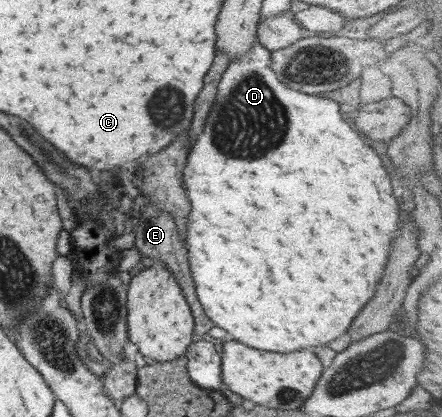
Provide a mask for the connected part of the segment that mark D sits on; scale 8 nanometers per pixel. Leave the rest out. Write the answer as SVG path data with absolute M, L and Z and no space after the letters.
M255 37L255 41L254 41L254 42L253 42L253 43L252 43L252 44L251 44L251 47L252 47L252 48L251 48L251 49L250 49L250 50L249 50L249 51L248 51L248 52L245 52L245 53L244 53L244 54L243 54L243 55L242 55L242 56L241 56L241 57L240 57L240 58L233 58L233 59L232 59L232 60L231 60L231 61L230 61L230 62L228 62L228 64L227 64L227 69L225 69L225 73L223 73L223 74L221 74L221 79L219 79L219 85L217 85L217 97L216 97L216 99L215 99L215 101L214 101L214 103L215 103L215 105L211 105L211 111L210 111L210 113L209 113L209 114L207 114L207 117L206 117L206 120L205 120L205 123L204 123L204 124L203 124L203 131L201 131L201 133L199 133L199 139L195 139L195 143L193 143L193 147L191 147L191 149L189 149L189 153L187 153L187 161L185 161L185 167L183 167L183 171L181 171L181 181L183 181L183 185L185 185L185 197L187 197L187 199L189 199L189 217L187 217L187 237L184 237L184 239L185 239L185 241L184 241L184 245L187 245L187 249L185 249L185 250L186 250L186 251L187 251L187 257L186 257L186 258L187 258L187 263L189 263L189 265L188 265L188 268L189 268L189 271L190 271L190 276L191 276L191 279L192 279L192 280L193 280L193 285L194 285L194 290L195 290L195 293L196 293L196 298L197 298L197 299L198 299L198 302L199 302L199 303L200 303L200 304L201 304L201 307L202 307L202 308L203 308L203 311L204 311L204 312L205 312L205 315L206 315L206 316L207 316L207 317L208 317L208 318L209 318L209 319L210 319L210 320L211 320L211 321L212 321L212 323L213 323L213 325L217 325L217 327L221 327L221 329L225 329L225 331L227 331L227 333L229 333L229 336L230 336L230 337L232 337L232 339L233 339L233 340L235 340L235 341L238 341L238 342L237 342L237 343L240 343L240 344L243 344L243 345L247 345L247 347L251 347L251 349L259 349L259 350L261 350L261 351L267 351L267 352L273 352L273 353L281 353L281 354L285 354L285 353L295 353L295 352L298 352L298 351L303 351L303 350L310 350L310 351L313 351L313 349L314 349L314 348L315 348L315 347L317 347L317 345L325 345L325 343L327 343L327 341L333 341L333 339L337 339L337 337L339 337L339 335L341 335L341 333L343 333L343 331L345 331L345 329L347 329L347 325L349 325L349 323L351 323L351 319L353 319L353 317L355 317L355 313L357 313L357 311L359 311L359 309L361 309L361 307L363 307L363 305L365 305L365 303L367 303L367 299L369 299L369 297L371 297L371 295L373 295L373 291L375 291L375 285L377 285L377 281L379 281L379 277L381 277L381 273L383 273L383 265L385 265L385 261L387 261L387 253L389 253L389 243L391 243L391 239L393 239L393 237L395 237L395 233L397 233L397 229L395 229L395 227L397 227L397 221L399 221L399 219L401 219L401 217L399 217L399 203L400 203L400 201L395 201L395 197L393 197L393 193L395 193L395 195L397 195L397 199L400 199L400 197L399 197L399 195L398 195L398 194L397 194L397 191L396 191L396 187L395 187L395 186L394 186L394 181L393 181L393 180L392 180L392 178L391 178L391 177L390 177L390 176L388 176L388 175L387 175L387 172L385 172L385 169L384 169L384 168L383 168L383 167L382 167L382 166L381 166L381 160L379 160L379 157L378 157L378 156L377 156L377 154L375 154L375 151L373 151L373 150L372 150L372 149L371 149L371 148L369 148L369 145L367 145L367 146L366 146L366 145L365 145L365 143L363 143L363 139L361 139L361 137L359 137L359 135L357 135L357 133L356 133L356 132L357 132L357 131L355 131L355 130L354 130L354 129L353 129L353 127L352 127L352 126L350 126L350 127L349 127L349 125L348 125L348 124L347 124L347 122L346 122L346 120L345 120L345 119L344 119L344 117L343 117L343 114L340 114L340 112L339 112L339 109L338 109L338 106L339 106L339 104L338 104L338 103L337 103L337 102L335 102L335 101L331 101L331 99L322 99L322 98L321 98L321 97L317 97L317 98L316 98L316 97L314 97L314 96L313 96L313 95L306 95L306 93L301 93L301 92L299 92L299 91L293 91L293 89L287 89L287 87L285 87L285 85L283 85L283 83L282 83L282 82L281 82L281 81L279 81L279 79L278 79L278 77L275 77L275 73L273 73L273 71L271 71L271 69L269 69L269 67L270 67L270 63L271 63L271 60L270 60L270 51L269 51L269 50L268 50L268 49L265 49L265 48L264 48L264 47L263 47L263 46L262 46L262 45L261 45L261 44L260 44L260 43L259 43L259 42L258 42L258 41L257 41L257 39L256 39L256 37Z

